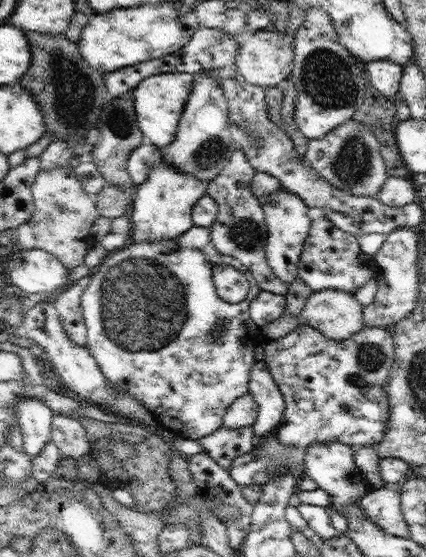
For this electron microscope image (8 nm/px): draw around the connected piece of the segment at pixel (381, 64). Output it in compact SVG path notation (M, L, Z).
M372 60L365 63L365 75L369 84L391 99L399 92L403 67L391 60Z

